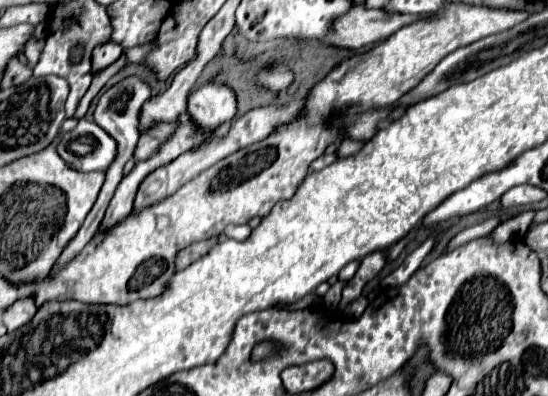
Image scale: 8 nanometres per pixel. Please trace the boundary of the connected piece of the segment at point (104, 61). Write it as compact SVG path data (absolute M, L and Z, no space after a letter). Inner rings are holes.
M106 42L98 48L94 48L94 52L92 52L92 70L98 72L98 70L106 68L108 64L112 64L122 54L122 50L124 48L118 46L116 42Z

